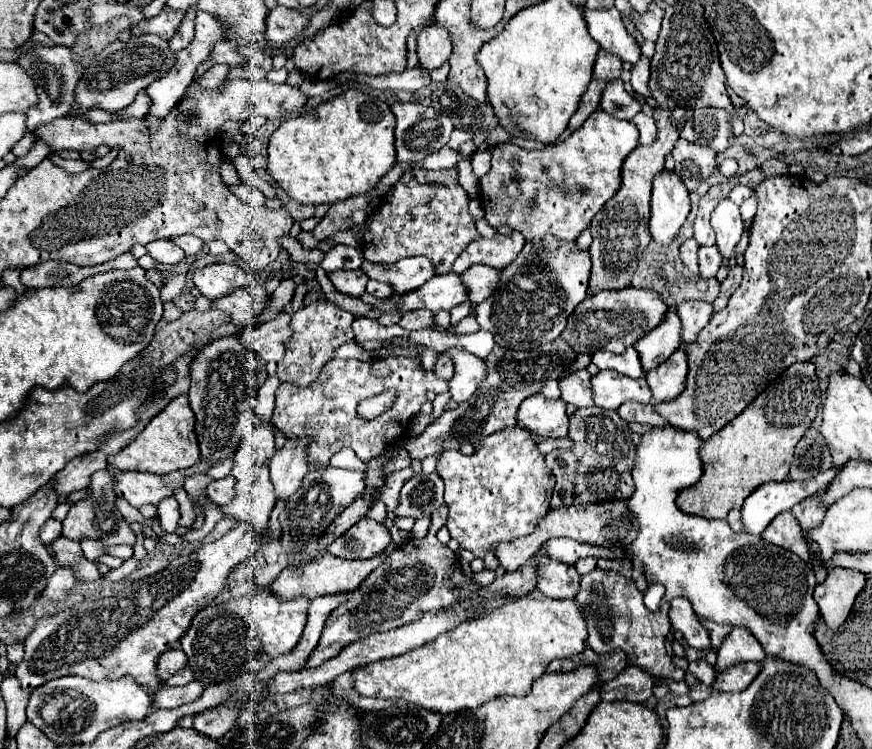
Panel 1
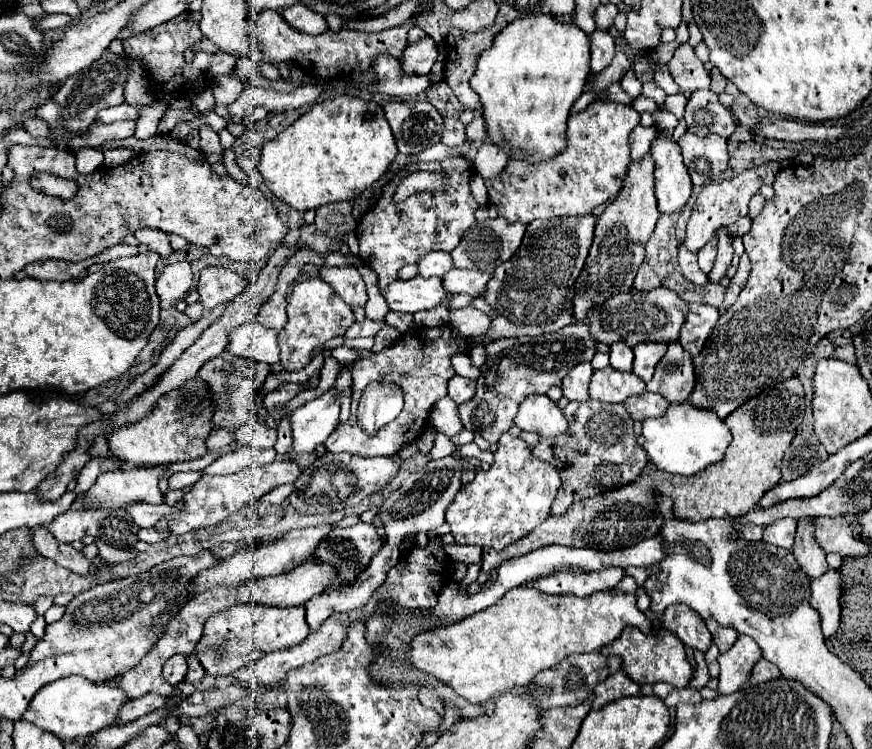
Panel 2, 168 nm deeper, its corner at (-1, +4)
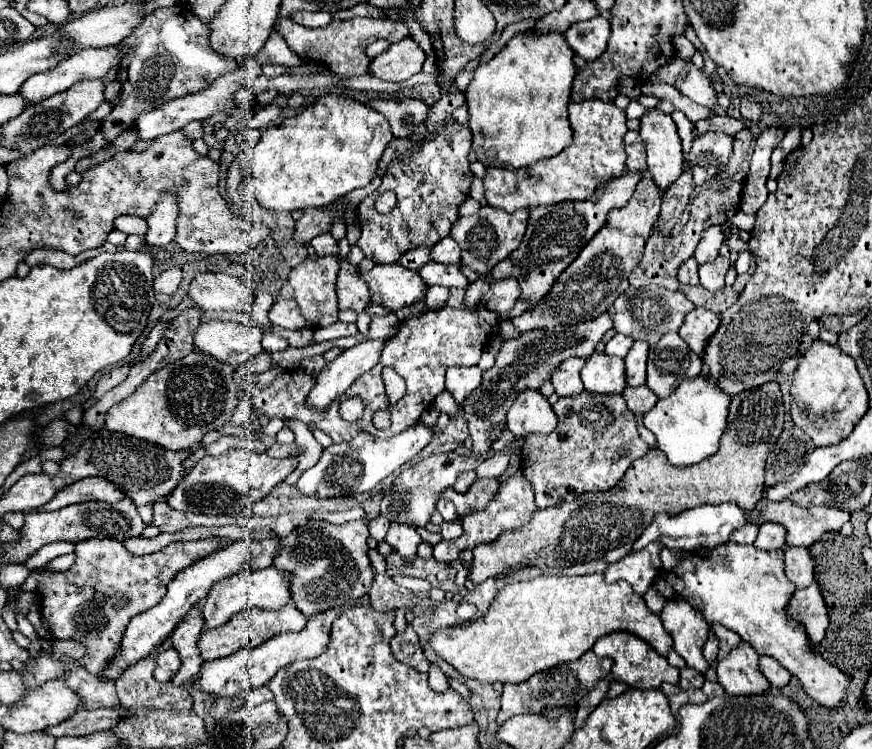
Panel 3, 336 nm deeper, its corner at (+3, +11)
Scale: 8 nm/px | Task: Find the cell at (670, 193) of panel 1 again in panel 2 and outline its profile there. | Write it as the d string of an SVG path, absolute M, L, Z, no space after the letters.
M656 133L650 147L650 155L656 163L656 199L660 213L674 213L682 209L692 193L692 181L686 165L682 163L682 153L670 135Z

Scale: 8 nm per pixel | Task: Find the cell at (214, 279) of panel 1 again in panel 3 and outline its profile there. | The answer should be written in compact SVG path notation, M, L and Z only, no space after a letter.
M202 272L190 282L188 296L202 310L232 310L246 312L254 292L236 276L222 272Z

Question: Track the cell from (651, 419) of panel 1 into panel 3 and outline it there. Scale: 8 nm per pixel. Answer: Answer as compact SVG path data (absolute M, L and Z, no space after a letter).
M628 386L624 392L622 392L628 408L634 412L634 414L646 414L648 410L654 408L654 404L658 402L658 396L646 386Z

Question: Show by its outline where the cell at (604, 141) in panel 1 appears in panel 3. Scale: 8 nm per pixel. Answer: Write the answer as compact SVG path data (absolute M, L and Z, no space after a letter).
M598 98L570 102L570 126L574 130L574 142L560 154L536 162L534 166L520 170L506 168L486 168L484 190L486 200L494 208L514 212L518 208L534 208L558 204L564 200L588 200L602 184L624 174L626 152L624 152L624 132L626 112L614 102L602 102Z

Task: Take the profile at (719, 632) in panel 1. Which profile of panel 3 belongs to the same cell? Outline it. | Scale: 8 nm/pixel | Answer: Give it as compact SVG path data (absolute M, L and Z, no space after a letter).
M710 624L710 628L714 630L714 634L716 634L718 640L720 640L720 654L718 654L718 658L728 656L728 652L742 640L736 632L730 632L728 628L724 628L724 626L720 626L720 624Z

